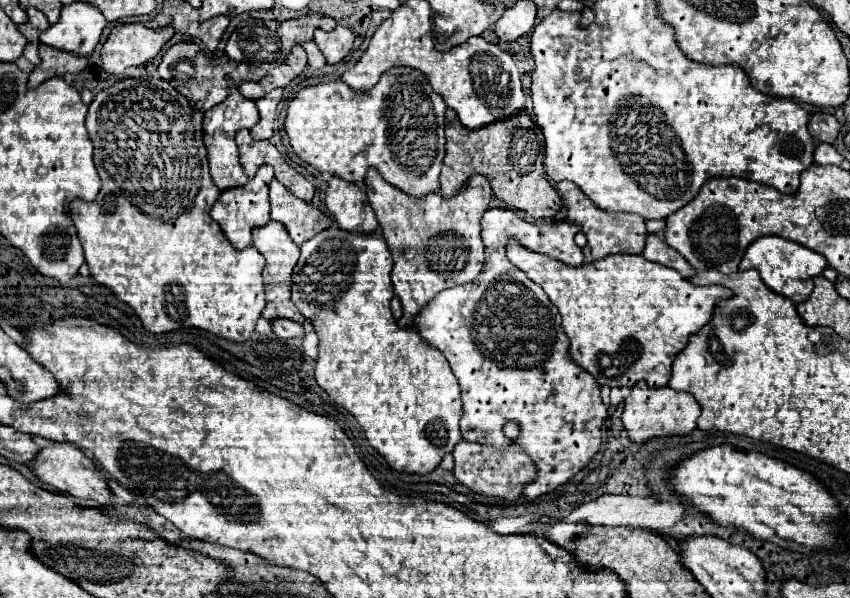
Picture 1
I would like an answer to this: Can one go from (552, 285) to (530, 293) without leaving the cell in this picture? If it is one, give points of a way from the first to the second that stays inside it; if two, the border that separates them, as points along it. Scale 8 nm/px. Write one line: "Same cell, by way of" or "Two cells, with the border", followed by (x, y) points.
Two cells, with the border (510, 243), (506, 248), (509, 261), (533, 283), (539, 285), (547, 294), (551, 303), (559, 310), (562, 317), (563, 331), (569, 338)

